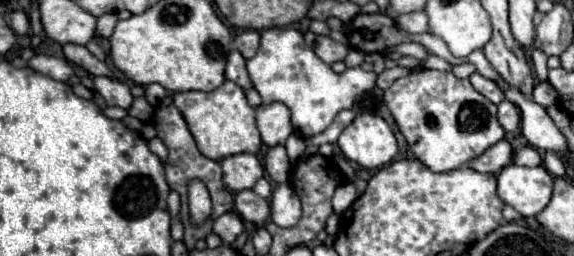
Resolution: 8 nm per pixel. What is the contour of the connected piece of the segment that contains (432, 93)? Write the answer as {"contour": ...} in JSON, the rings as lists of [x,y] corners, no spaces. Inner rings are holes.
{"contour":[[[418,70],[406,78],[398,78],[384,92],[384,102],[402,130],[410,150],[434,172],[452,172],[462,168],[506,136],[498,122],[496,104],[476,92],[470,80],[460,80],[452,72]]]}

